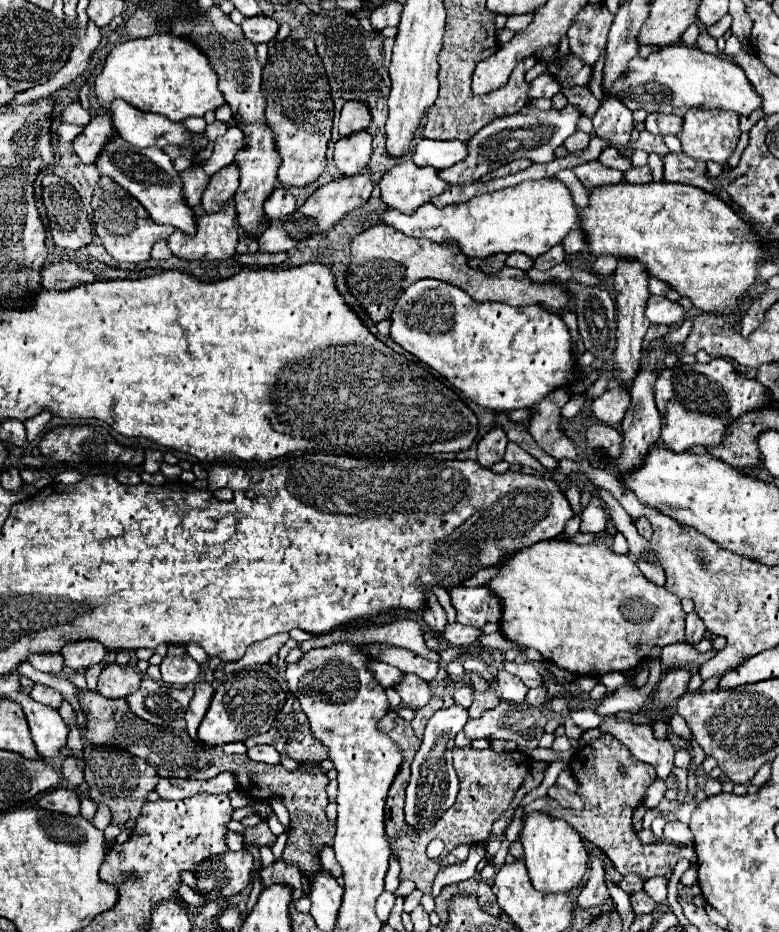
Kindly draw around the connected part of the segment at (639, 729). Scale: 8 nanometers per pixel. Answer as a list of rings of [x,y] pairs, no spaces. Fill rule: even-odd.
[[[613,716],[601,722],[601,732],[615,736],[621,744],[625,744],[631,754],[647,764],[653,764],[657,770],[657,778],[665,780],[673,770],[675,746],[669,738],[655,738],[651,726],[641,726],[629,720],[617,720]]]

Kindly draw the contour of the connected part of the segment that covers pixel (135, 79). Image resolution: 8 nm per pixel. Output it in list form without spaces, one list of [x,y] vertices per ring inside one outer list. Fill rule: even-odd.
[[[159,32],[149,38],[117,44],[109,52],[103,72],[95,78],[95,94],[101,108],[107,108],[115,98],[123,98],[143,112],[155,112],[175,122],[189,116],[203,116],[225,104],[207,56],[191,40],[175,36],[173,32]]]

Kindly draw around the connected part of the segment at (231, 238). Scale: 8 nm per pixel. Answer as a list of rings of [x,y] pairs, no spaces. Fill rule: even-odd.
[[[231,202],[223,204],[223,208],[213,214],[207,214],[207,212],[201,212],[201,208],[195,208],[195,222],[197,222],[195,236],[183,236],[183,232],[175,230],[167,238],[167,244],[173,252],[173,256],[183,258],[183,260],[199,260],[199,258],[225,260],[225,258],[231,258],[235,254],[235,246],[237,246],[237,238],[239,238],[239,234],[235,232],[235,218],[237,218],[237,212]]]

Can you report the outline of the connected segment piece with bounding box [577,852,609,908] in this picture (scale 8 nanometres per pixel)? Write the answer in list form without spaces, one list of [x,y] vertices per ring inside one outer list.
[[[589,852],[589,860],[591,860],[589,878],[581,886],[581,894],[577,898],[577,904],[583,906],[583,908],[599,906],[599,902],[603,904],[609,898],[605,880],[603,880],[603,860],[601,860],[601,856],[595,856],[593,852]]]

